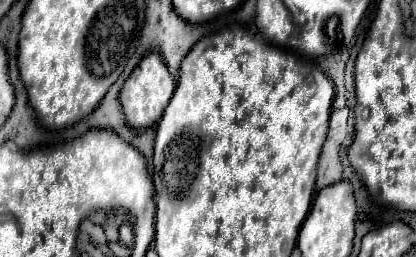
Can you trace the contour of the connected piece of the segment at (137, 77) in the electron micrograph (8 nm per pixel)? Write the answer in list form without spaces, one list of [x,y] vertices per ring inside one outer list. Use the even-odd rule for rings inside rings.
[[[150,52],[134,68],[134,72],[128,76],[128,80],[124,82],[120,90],[120,102],[122,102],[122,110],[124,110],[128,126],[136,130],[146,130],[154,126],[162,118],[162,112],[172,98],[172,92],[174,92],[174,78],[170,76],[160,52]]]

